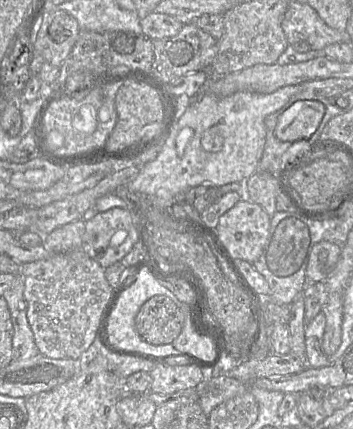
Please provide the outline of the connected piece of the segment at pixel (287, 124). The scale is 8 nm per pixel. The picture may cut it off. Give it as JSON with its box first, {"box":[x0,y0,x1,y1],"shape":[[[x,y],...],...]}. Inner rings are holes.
{"box":[275,100,325,142],"shape":[[[300,100],[283,107],[275,136],[282,142],[309,140],[317,131],[325,114],[325,106],[317,100]]]}

